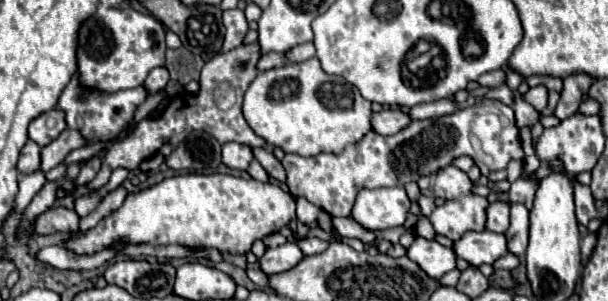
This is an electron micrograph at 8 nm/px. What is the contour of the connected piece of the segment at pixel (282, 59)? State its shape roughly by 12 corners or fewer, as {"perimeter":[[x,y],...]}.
{"perimeter":[[278,52],[264,54],[256,68],[270,70],[284,66],[288,60]]}

